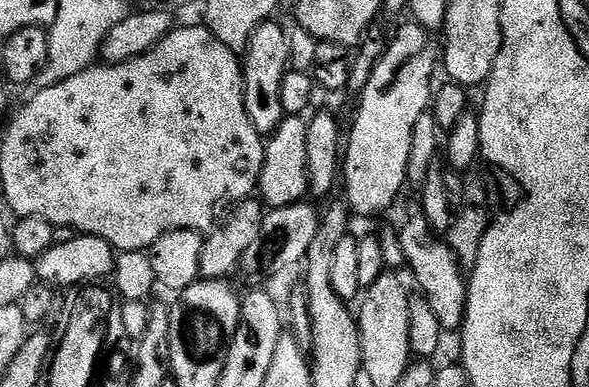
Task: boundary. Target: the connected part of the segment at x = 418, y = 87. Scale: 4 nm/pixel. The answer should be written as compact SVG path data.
M408 23L408 25L403 25L395 33L395 38L388 40L386 42L383 56L375 62L373 67L373 75L369 79L369 83L363 88L361 94L361 100L363 102L359 105L359 114L355 117L355 122L351 125L351 138L346 138L345 141L345 156L341 161L341 181L342 184L347 184L347 194L345 194L345 200L351 207L352 214L359 214L361 216L367 216L369 218L378 218L378 213L386 214L388 210L392 208L399 200L399 192L402 191L403 185L408 184L407 180L407 168L409 167L409 147L413 147L413 127L417 127L417 119L421 119L423 113L428 112L429 106L433 101L433 84L431 85L431 80L435 77L435 65L437 69L437 62L440 60L441 53L437 48L437 41L433 38L432 30L421 27L420 25L414 23Z

